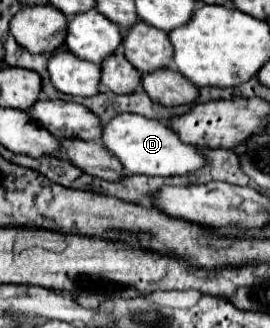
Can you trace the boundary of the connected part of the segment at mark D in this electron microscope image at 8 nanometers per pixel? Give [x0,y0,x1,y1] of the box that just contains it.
[101,113,203,177]

